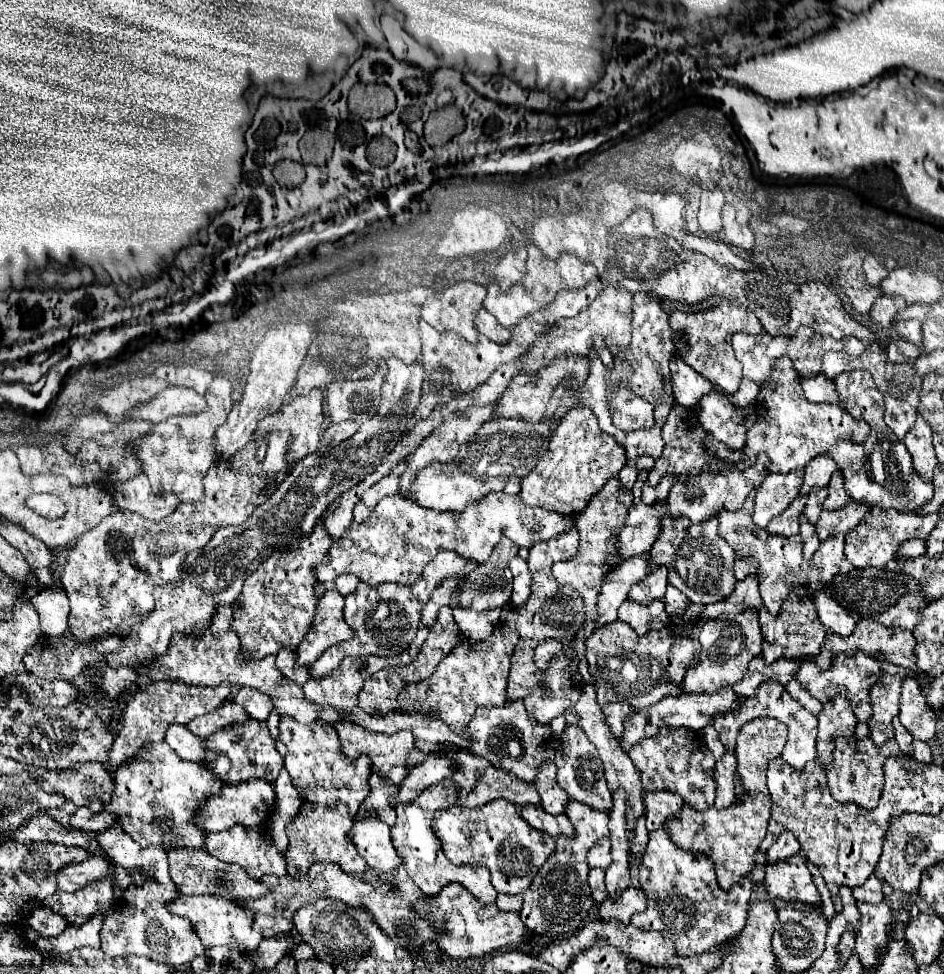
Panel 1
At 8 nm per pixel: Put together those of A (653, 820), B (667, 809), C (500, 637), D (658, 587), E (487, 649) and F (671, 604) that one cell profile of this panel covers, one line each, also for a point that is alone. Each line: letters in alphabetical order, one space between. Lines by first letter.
A B
C E
D
F

